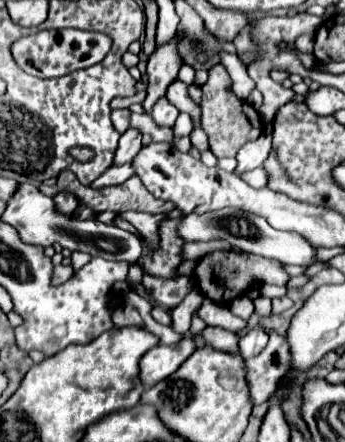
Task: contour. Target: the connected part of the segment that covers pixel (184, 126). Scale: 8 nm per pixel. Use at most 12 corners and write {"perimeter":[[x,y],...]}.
{"perimeter":[[178,115],[173,133],[189,136],[193,124],[189,116]]}

